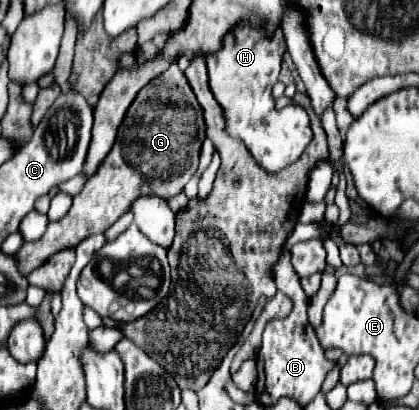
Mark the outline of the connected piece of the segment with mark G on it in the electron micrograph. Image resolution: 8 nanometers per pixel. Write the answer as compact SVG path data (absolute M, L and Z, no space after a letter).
M157 100L147 108L137 108L135 112L125 114L111 154L99 164L97 172L87 180L85 188L73 196L71 210L61 220L49 222L43 238L25 242L19 248L17 260L21 272L29 274L57 250L77 246L83 238L105 232L141 194L157 194L165 200L177 196L197 170L199 148L205 138L203 130L205 124L201 108L195 104L173 104Z

